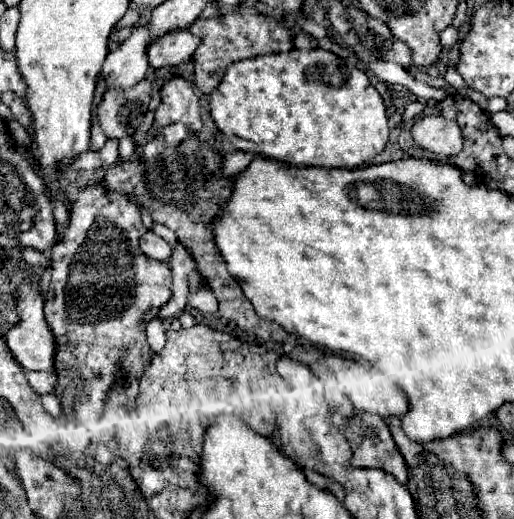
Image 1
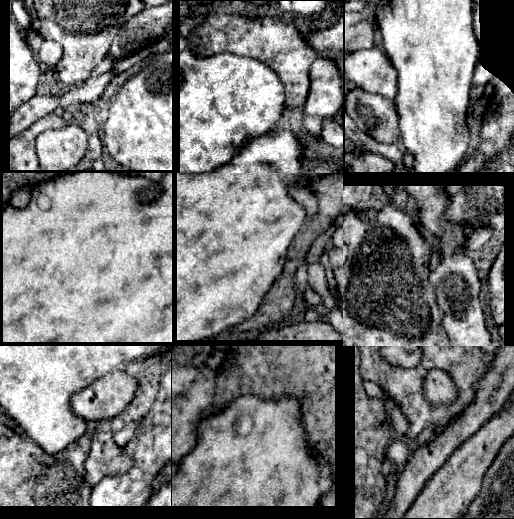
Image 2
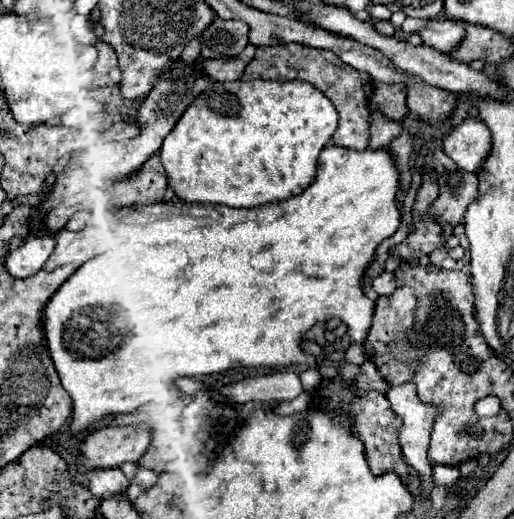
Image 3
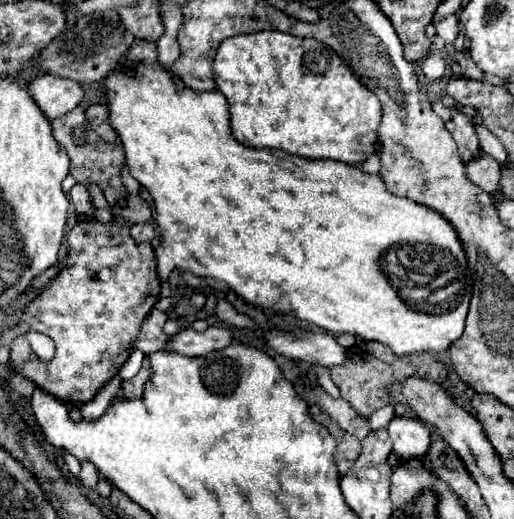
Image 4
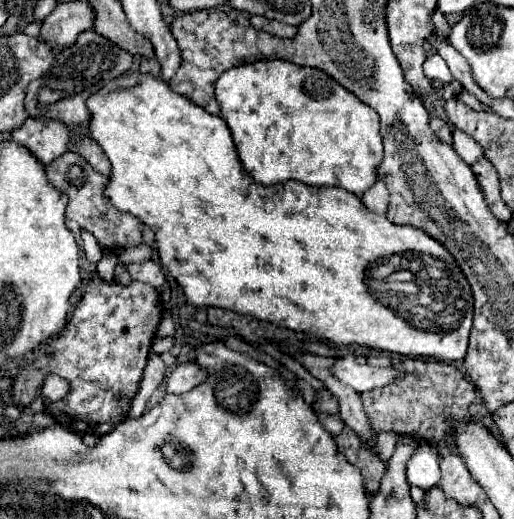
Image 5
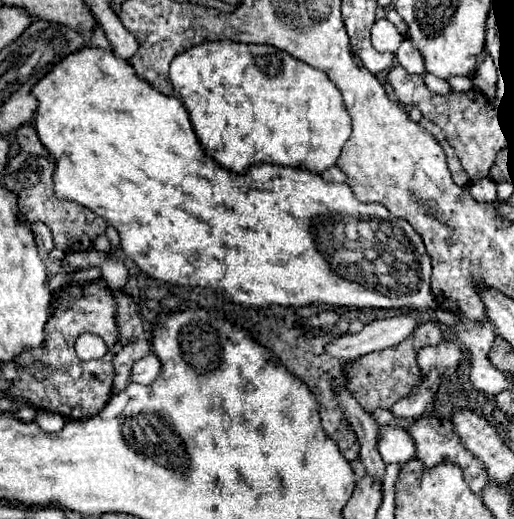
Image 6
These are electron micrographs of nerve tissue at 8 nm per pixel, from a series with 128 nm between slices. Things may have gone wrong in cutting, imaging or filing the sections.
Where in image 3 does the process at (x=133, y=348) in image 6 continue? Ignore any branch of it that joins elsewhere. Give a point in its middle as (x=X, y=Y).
(x=371, y=381)

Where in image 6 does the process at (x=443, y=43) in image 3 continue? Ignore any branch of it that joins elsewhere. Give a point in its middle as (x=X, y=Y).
(x=4, y=25)

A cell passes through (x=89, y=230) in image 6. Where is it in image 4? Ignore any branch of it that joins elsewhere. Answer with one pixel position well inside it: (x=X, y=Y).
(x=90, y=160)

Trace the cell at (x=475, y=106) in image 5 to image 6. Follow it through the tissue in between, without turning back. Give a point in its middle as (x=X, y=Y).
(x=464, y=83)

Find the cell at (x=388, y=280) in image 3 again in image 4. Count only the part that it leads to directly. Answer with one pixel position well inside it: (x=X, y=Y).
(x=143, y=232)

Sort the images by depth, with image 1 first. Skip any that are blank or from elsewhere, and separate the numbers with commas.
1, 2, 3, 4, 5, 6

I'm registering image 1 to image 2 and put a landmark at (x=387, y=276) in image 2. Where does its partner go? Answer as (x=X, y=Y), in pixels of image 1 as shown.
(x=100, y=272)

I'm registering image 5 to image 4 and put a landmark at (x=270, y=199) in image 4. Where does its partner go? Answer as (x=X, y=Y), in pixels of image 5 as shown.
(x=276, y=224)

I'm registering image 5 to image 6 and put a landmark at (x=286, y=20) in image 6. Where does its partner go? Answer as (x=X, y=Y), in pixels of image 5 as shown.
(x=335, y=46)

